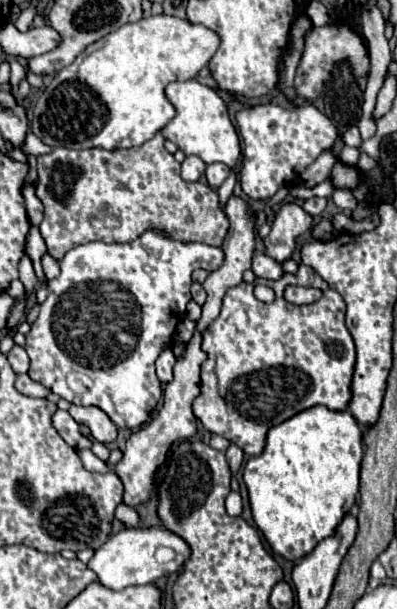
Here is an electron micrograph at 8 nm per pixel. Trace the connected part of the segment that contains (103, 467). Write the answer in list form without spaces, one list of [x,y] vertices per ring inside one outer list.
[[[82,449],[82,451],[78,451],[78,455],[80,455],[80,459],[88,471],[98,471],[98,473],[108,471],[108,465],[104,461],[100,461],[90,449]]]

